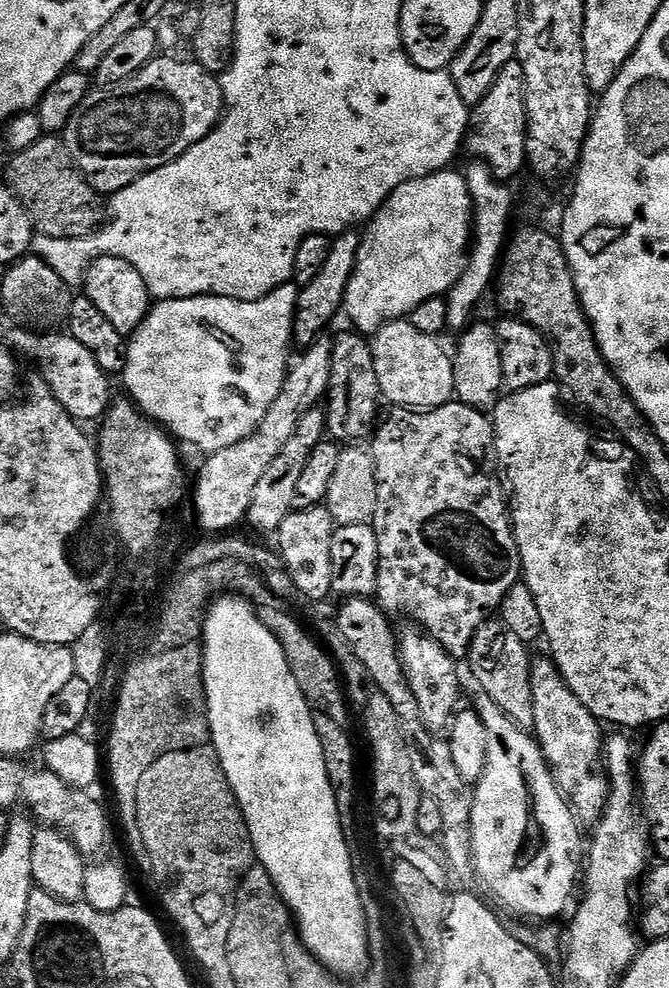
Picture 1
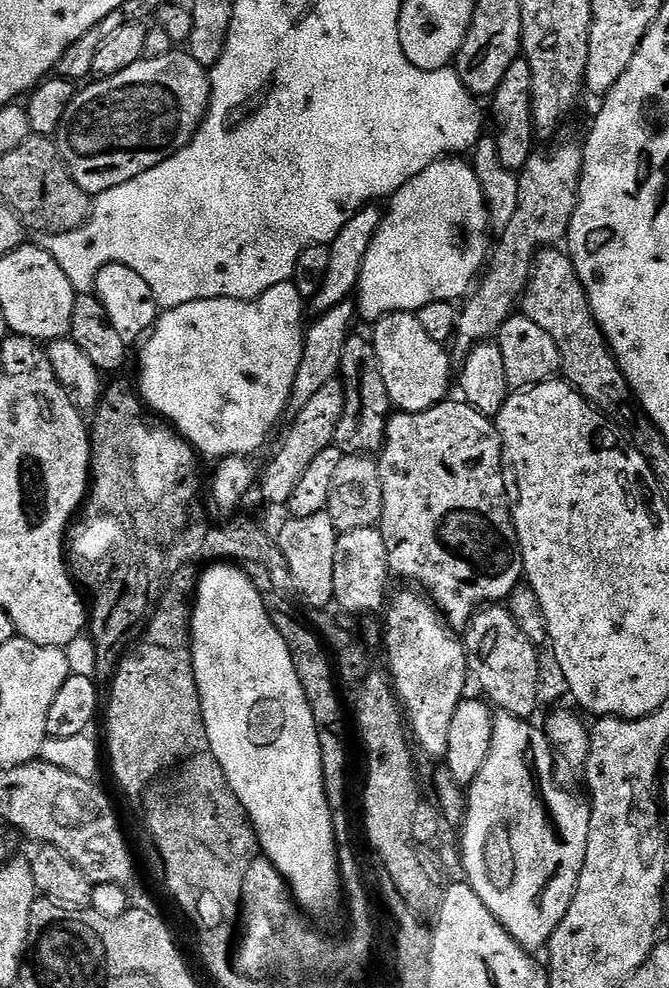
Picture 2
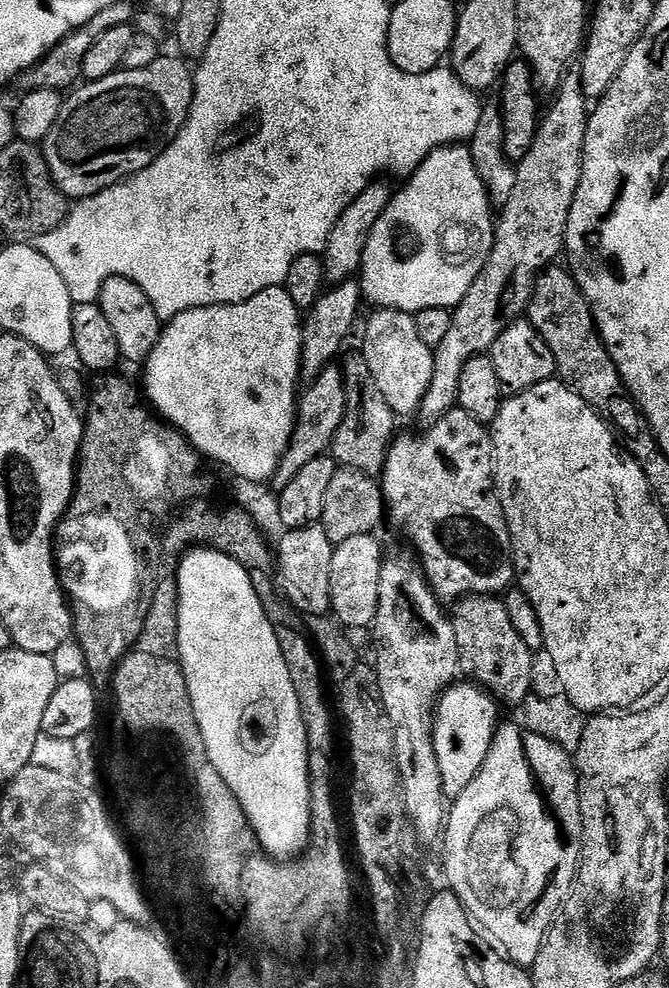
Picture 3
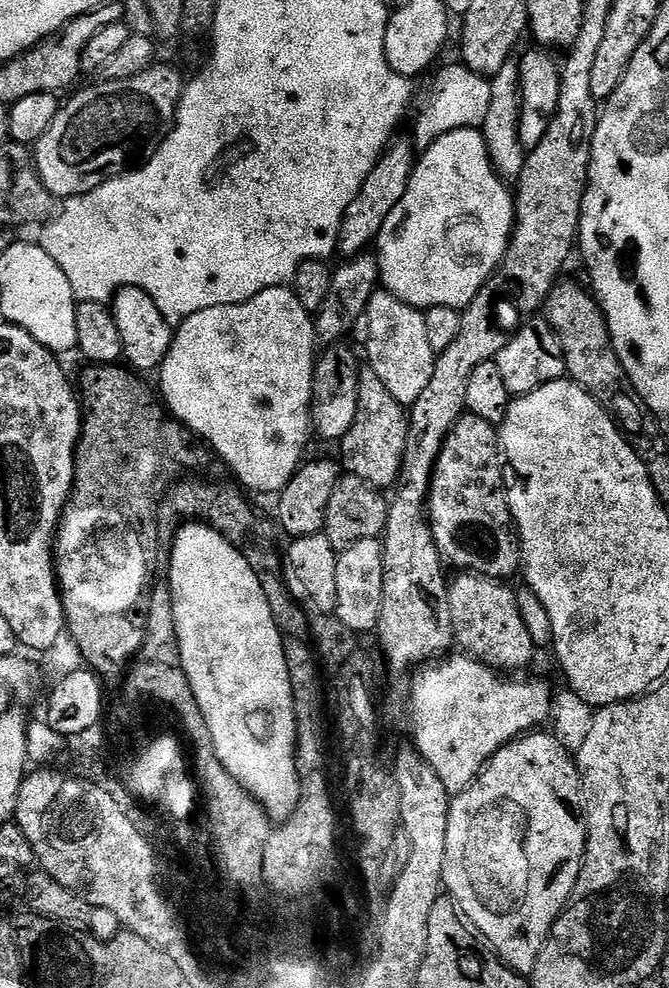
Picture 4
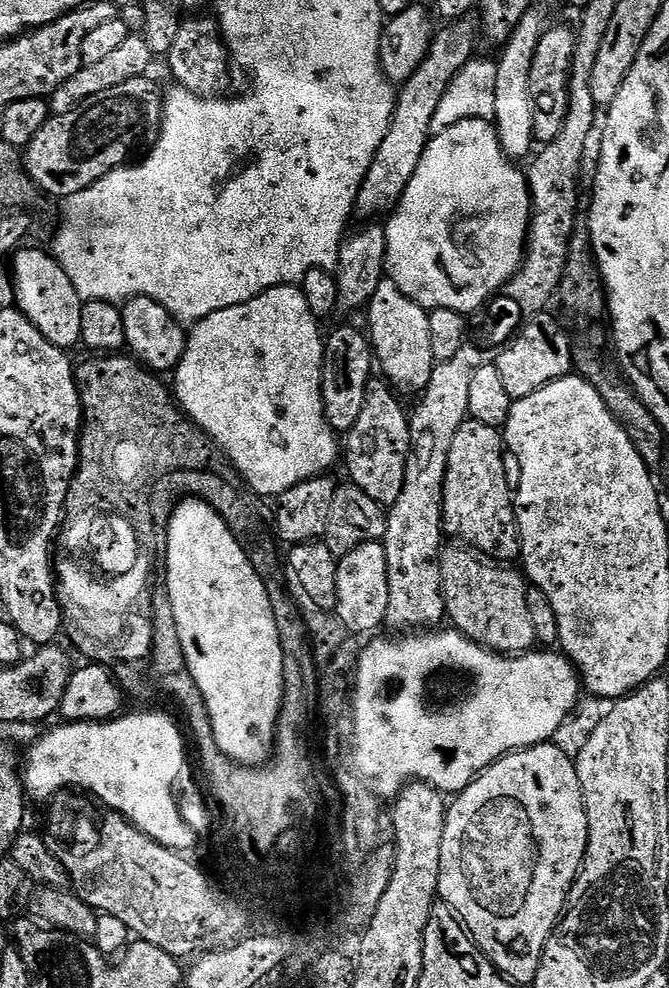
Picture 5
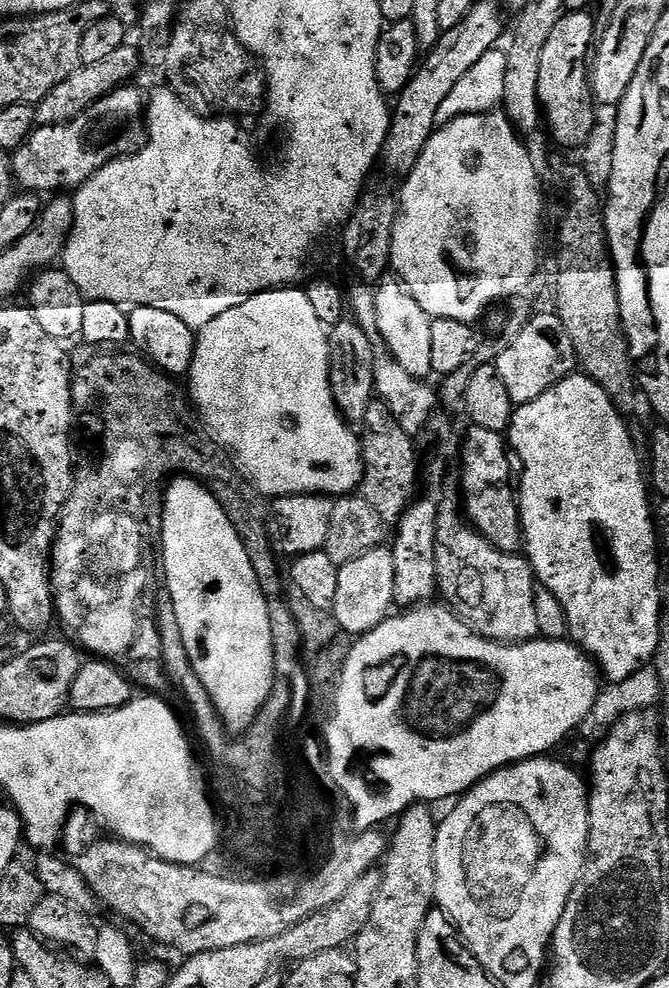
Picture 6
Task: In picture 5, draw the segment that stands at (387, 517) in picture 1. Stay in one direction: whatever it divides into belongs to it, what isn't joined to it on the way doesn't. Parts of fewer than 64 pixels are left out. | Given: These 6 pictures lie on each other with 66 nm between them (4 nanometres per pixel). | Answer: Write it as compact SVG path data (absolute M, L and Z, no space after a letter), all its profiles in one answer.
M469 418L458 434L454 434L444 479L443 531L461 540L464 543L461 545L496 562L512 562L520 556L520 533L516 526L514 496L504 473L504 456L506 460L503 435L497 429Z

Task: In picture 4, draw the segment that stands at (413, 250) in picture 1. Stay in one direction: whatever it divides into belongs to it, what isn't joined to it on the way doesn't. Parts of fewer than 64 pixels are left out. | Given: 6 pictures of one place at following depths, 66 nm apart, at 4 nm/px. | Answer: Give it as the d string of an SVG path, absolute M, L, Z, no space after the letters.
M463 128L442 134L442 138L419 153L402 202L390 210L390 218L386 218L376 238L374 255L380 264L380 284L411 308L427 310L434 306L450 306L463 310L503 264L515 226L513 189L496 173L486 150L483 131Z

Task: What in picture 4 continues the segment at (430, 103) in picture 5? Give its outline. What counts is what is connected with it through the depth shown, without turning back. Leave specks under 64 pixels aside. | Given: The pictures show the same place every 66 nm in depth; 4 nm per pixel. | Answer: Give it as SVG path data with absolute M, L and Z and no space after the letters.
M393 143L380 157L374 170L370 170L366 182L362 182L362 190L358 190L354 202L350 202L340 227L338 252L341 257L359 256L365 250L371 249L386 218L390 218L390 210L394 210L394 206L402 202L402 194L406 194L408 179L412 176L414 167L414 148L411 143L408 144Z

